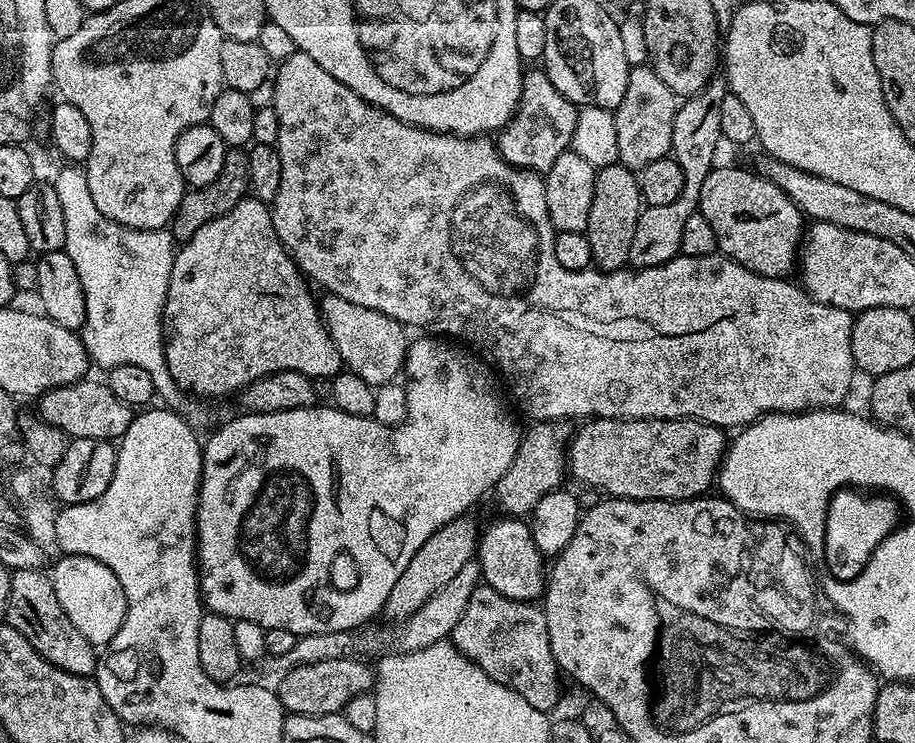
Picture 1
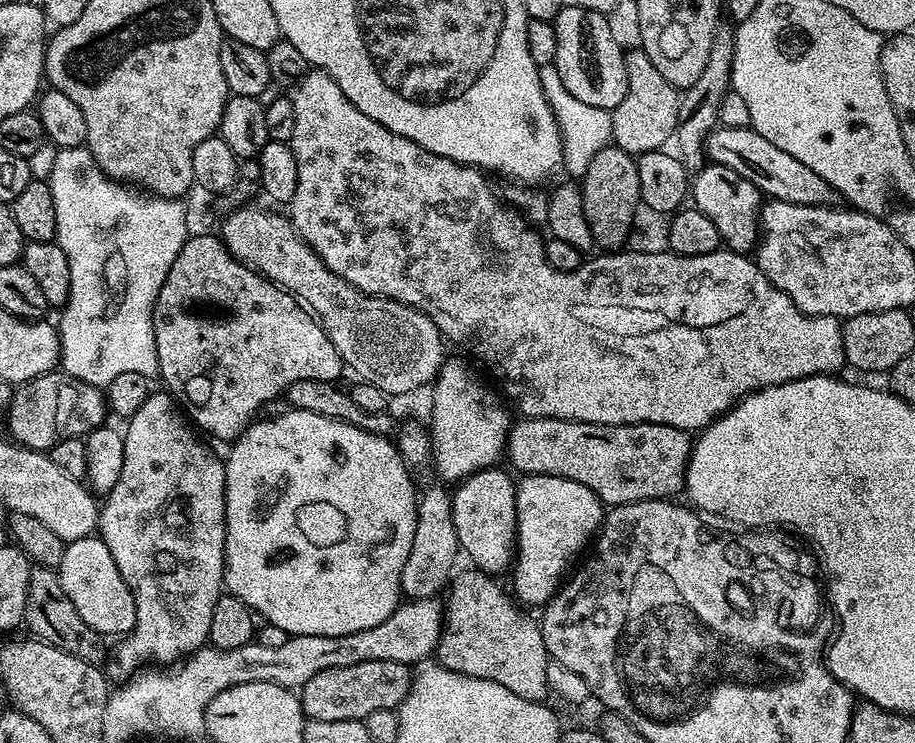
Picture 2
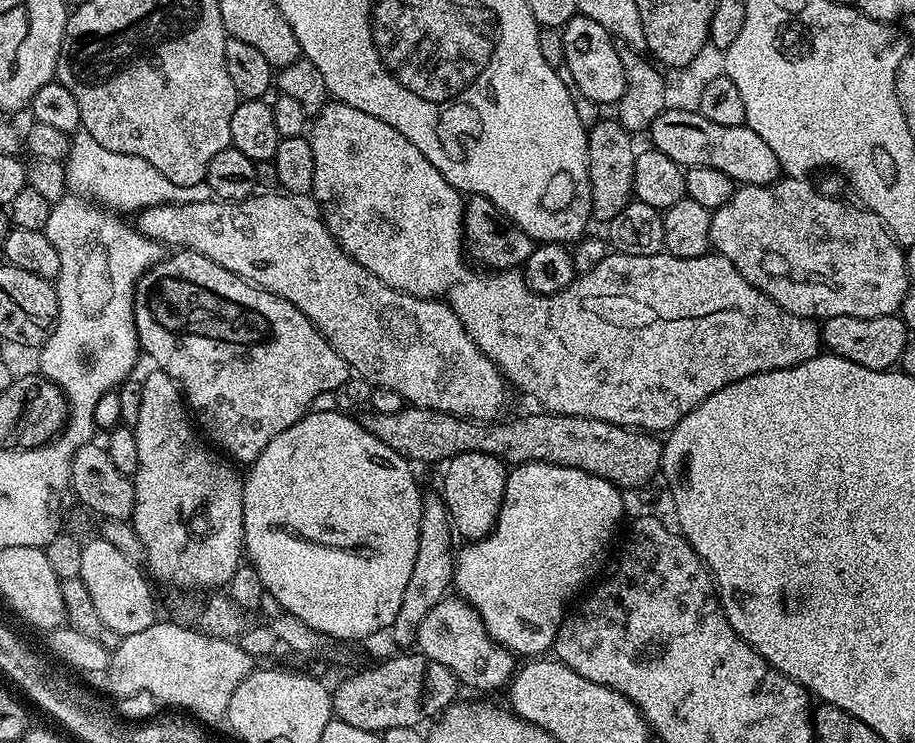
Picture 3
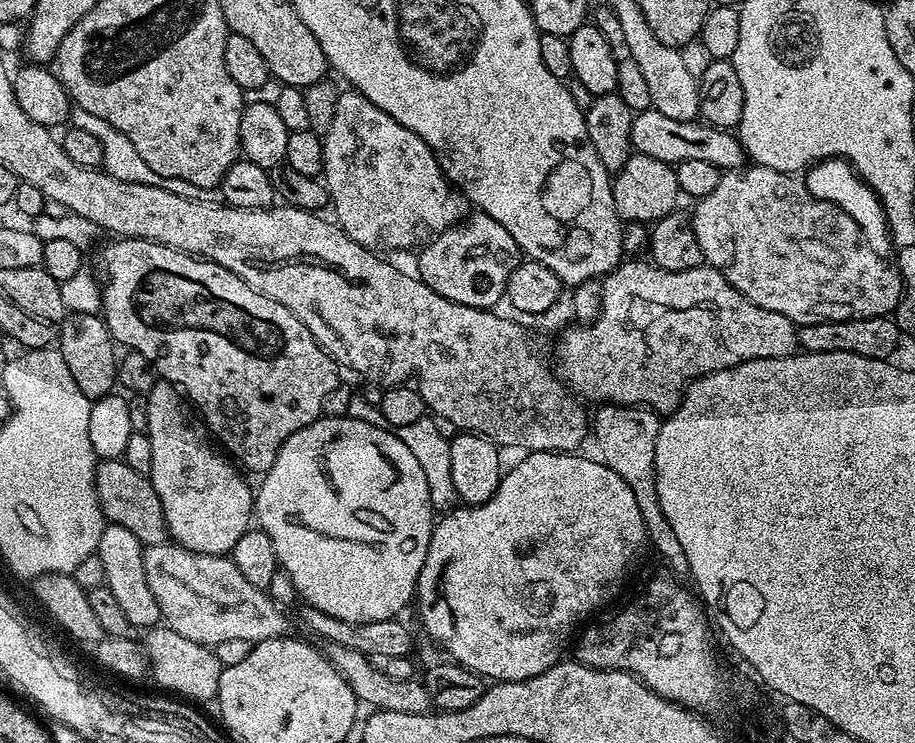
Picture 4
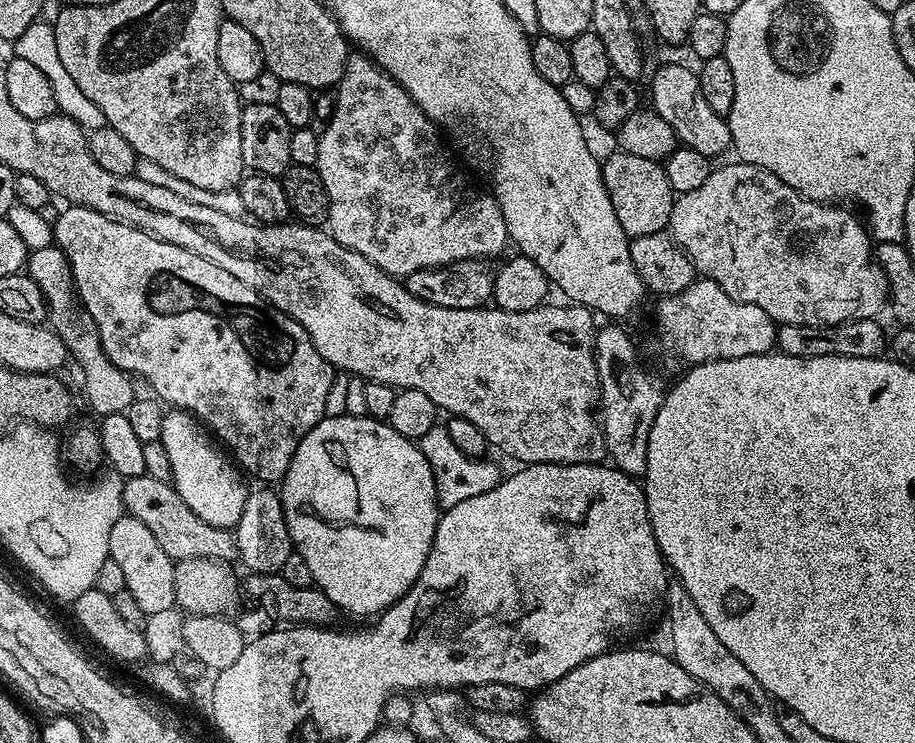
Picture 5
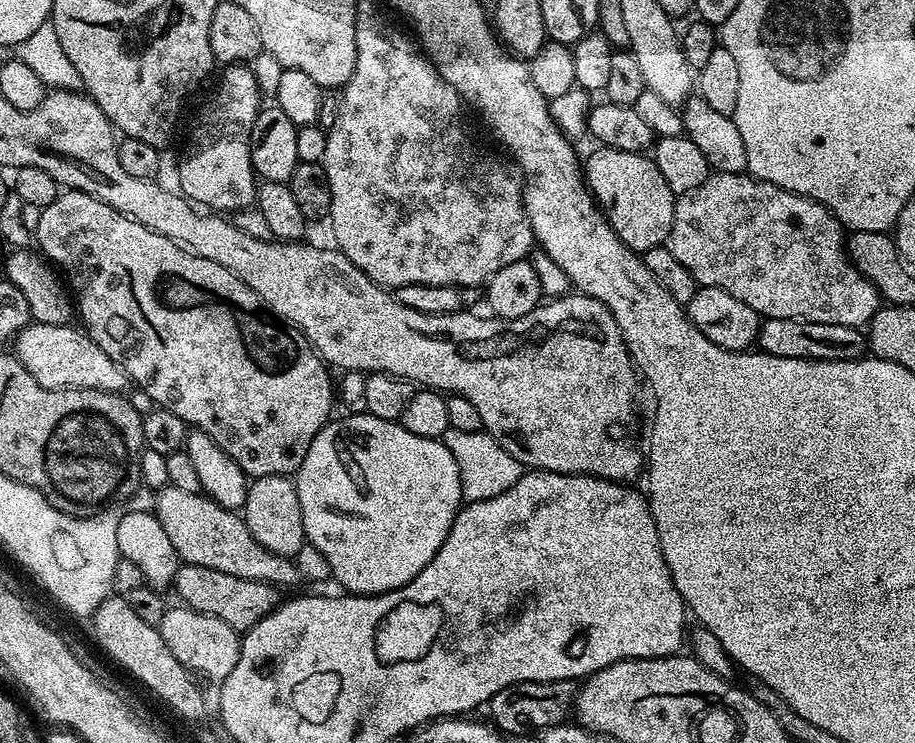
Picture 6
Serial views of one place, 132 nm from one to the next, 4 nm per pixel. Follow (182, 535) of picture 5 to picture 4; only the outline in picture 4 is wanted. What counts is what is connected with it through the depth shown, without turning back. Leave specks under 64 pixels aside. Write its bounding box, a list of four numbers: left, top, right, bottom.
[94,458,169,546]

